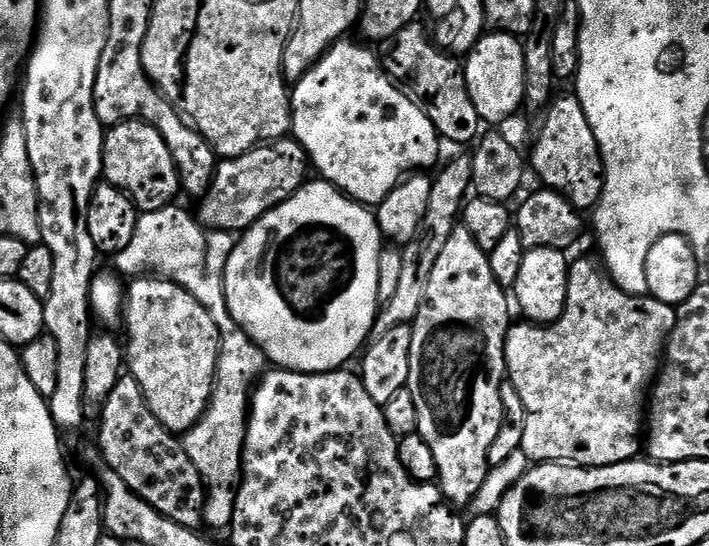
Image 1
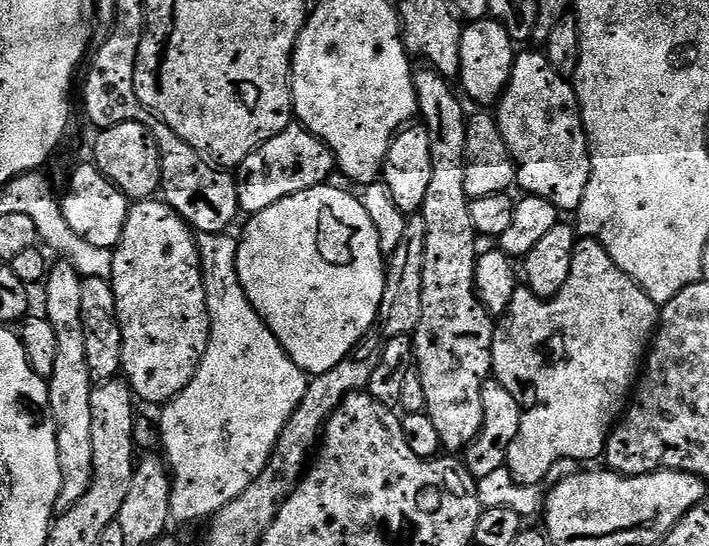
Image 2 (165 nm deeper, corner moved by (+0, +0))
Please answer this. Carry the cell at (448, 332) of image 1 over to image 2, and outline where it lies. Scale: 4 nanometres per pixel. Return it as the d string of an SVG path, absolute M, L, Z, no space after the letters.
M417 67L412 81L416 91L418 116L430 138L430 162L432 163L430 187L426 189L426 202L422 209L426 222L426 266L422 274L422 318L414 333L415 367L422 378L422 386L426 389L426 411L430 422L434 422L434 426L438 429L444 448L452 451L449 453L460 454L482 430L484 422L482 386L492 376L494 317L486 311L482 302L476 297L478 233L474 230L474 222L470 222L472 201L466 194L464 159L466 158L468 116L466 111L464 112L465 101L442 73L434 68Z

